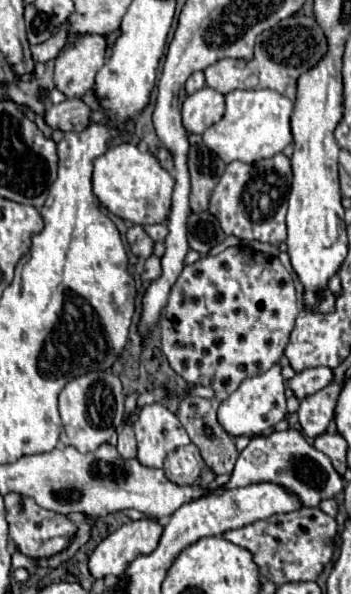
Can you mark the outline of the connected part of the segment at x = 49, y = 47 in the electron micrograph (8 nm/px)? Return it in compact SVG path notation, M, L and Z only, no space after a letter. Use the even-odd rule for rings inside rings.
M67 21L65 25L61 25L59 31L57 31L49 41L45 41L45 43L33 47L33 57L35 57L35 61L47 63L49 59L55 59L57 53L65 47L67 37L69 37L69 21Z

